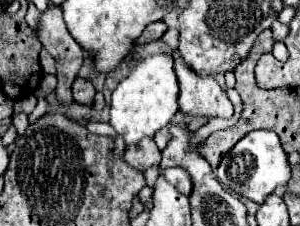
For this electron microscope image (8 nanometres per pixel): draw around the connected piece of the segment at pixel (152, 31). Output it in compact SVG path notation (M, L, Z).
M157 21L157 23L151 23L151 25L147 25L145 27L145 31L141 33L141 37L137 39L137 43L149 43L149 41L155 41L155 39L159 39L163 33L167 31L167 25L163 23L163 21Z

